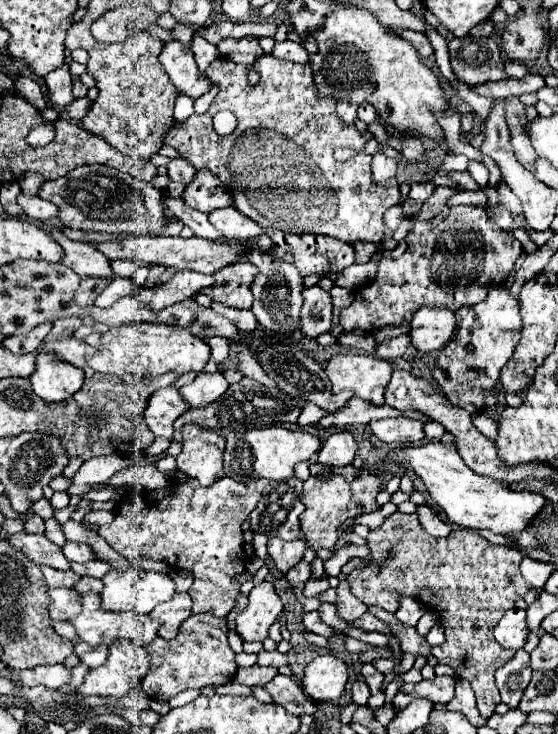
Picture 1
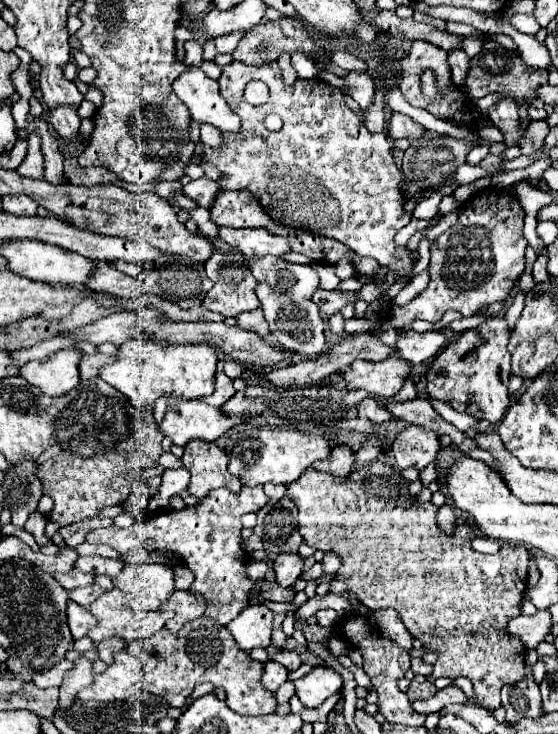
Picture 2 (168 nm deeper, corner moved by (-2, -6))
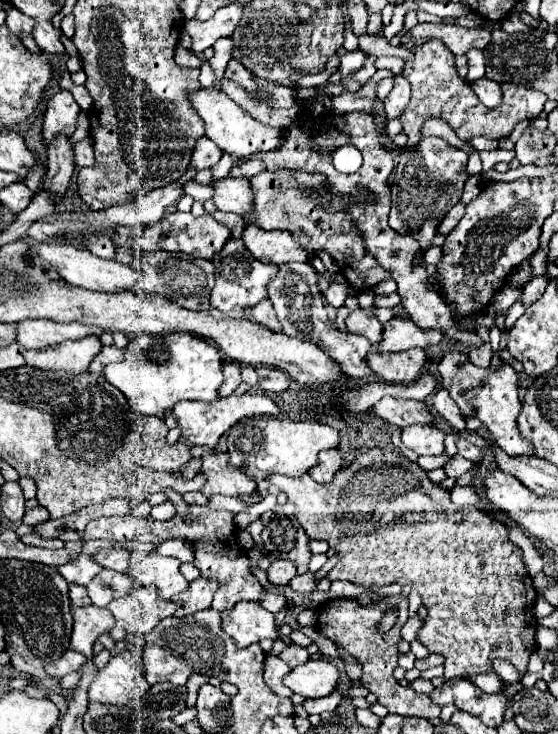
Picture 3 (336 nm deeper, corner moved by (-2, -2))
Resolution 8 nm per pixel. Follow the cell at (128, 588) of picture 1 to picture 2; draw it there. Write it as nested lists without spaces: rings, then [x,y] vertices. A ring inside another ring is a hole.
[[[126,564],[112,582],[118,590],[134,596],[130,604],[134,610],[160,610],[162,602],[174,592],[174,570],[166,564]]]

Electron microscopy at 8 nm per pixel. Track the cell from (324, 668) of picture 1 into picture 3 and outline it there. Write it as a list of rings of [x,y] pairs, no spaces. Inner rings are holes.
[[[308,660],[306,664],[296,666],[286,678],[284,684],[304,698],[322,698],[328,696],[338,684],[338,668],[328,660]]]

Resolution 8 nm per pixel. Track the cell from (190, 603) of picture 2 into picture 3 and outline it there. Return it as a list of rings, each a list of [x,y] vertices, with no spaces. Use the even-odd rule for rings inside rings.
[[[196,578],[194,582],[190,582],[190,586],[180,594],[180,602],[182,606],[174,612],[174,616],[182,618],[188,614],[194,614],[202,608],[210,608],[212,604],[212,596],[218,590],[218,582],[216,580],[206,580],[206,578]]]

